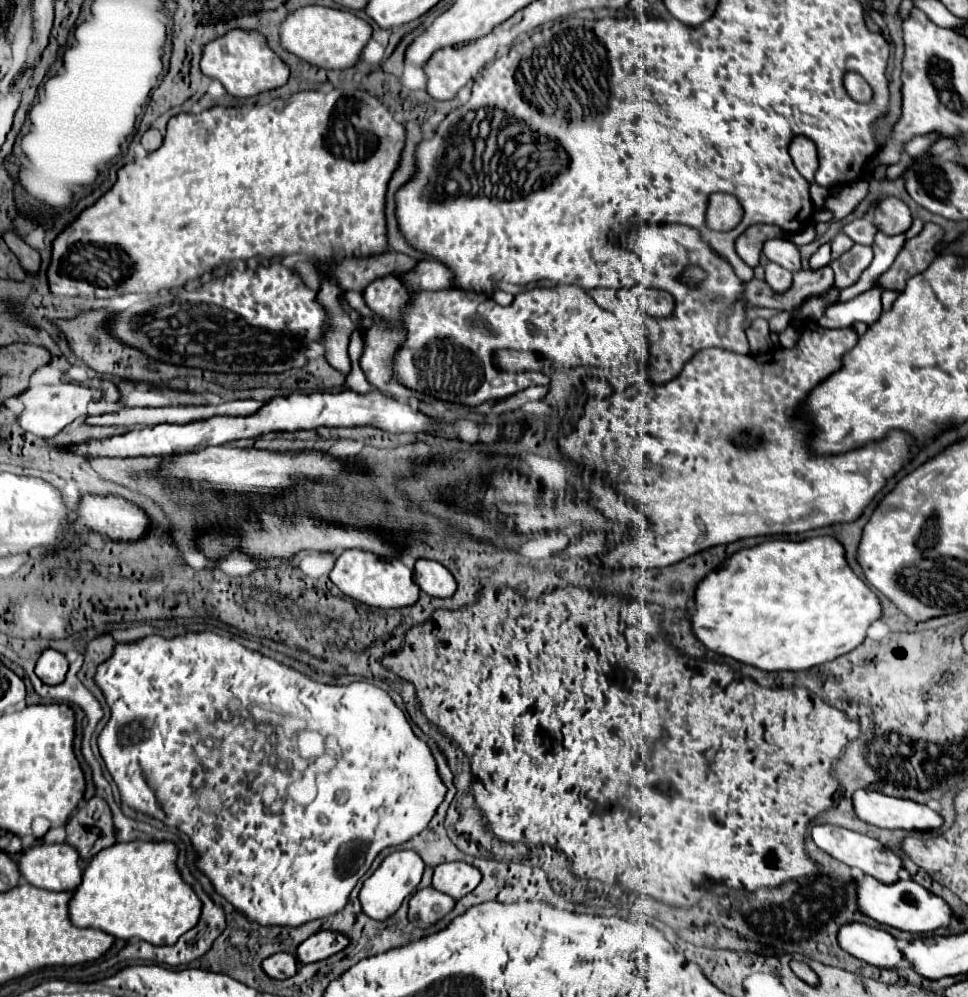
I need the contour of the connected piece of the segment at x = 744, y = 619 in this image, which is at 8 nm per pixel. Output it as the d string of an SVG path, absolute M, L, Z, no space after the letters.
M817 536L801 542L767 540L735 552L723 568L711 572L695 590L695 606L691 614L693 630L709 650L761 670L807 670L835 660L855 650L867 638L867 628L883 614L881 600L851 570L843 544L833 536Z

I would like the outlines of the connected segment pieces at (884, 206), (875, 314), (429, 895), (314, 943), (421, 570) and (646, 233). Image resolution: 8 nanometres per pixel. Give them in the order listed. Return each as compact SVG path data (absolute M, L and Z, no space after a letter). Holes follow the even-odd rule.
M887 196L875 206L873 224L883 234L895 236L895 234L907 232L907 228L911 226L911 212L903 200Z
M871 288L849 302L839 302L839 304L829 306L825 316L819 318L819 326L823 326L823 328L847 328L853 322L873 324L883 312L881 294L883 294L883 290Z
M433 886L421 888L417 890L411 900L409 900L409 920L415 926L427 928L433 922L437 922L439 918L443 918L445 914L449 914L455 906L455 900L439 890L435 890Z
M319 930L297 948L297 960L301 964L319 962L345 950L347 946L349 946L349 938L345 934L333 932L333 930Z
M419 558L415 562L413 582L433 598L449 598L455 594L457 588L455 578L443 564L425 558Z
M645 226L635 234L627 234L621 240L627 248L637 252L643 260L649 254L659 254L665 264L659 264L659 276L665 282L663 290L675 296L675 312L669 318L653 318L649 322L649 330L653 330L653 338L649 340L649 362L643 366L645 376L653 384L663 384L675 378L683 364L689 362L703 348L725 348L737 354L749 354L749 340L745 334L747 328L747 298L745 298L745 282L735 274L729 262L721 258L701 236L697 228L691 226ZM677 244L677 254L669 256L669 248ZM699 266L705 270L705 278L699 286L685 286L679 278L691 268Z

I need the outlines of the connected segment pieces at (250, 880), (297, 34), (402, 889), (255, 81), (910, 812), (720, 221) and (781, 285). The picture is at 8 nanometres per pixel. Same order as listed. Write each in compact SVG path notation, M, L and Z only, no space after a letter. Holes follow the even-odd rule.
M203 630L203 632L185 632L185 634L181 634L181 636L175 636L175 638L163 638L163 636L159 636L159 634L151 634L151 636L145 636L145 638L139 638L139 640L135 640L135 642L117 642L117 644L115 644L115 648L113 648L113 654L111 654L111 658L107 658L107 660L105 660L105 662L101 662L101 664L99 664L99 666L97 666L97 672L95 672L95 678L93 678L93 680L95 680L95 684L97 684L97 686L99 686L99 690L101 690L101 692L103 692L103 696L105 696L105 702L107 702L107 706L109 706L109 710L111 710L111 718L109 718L109 722L107 722L107 724L105 724L105 728L103 728L103 730L101 730L101 734L99 734L99 738L97 738L97 744L99 744L99 752L101 752L101 756L103 756L103 760L105 760L105 766L107 766L107 770L109 770L109 774L111 774L111 776L113 776L113 780L115 780L115 784L117 784L117 788L119 788L119 794L121 794L121 802L123 802L123 804L125 804L125 806L129 806L129 808L133 808L133 810L137 810L137 812L143 812L143 814L147 814L147 816L151 816L151 818L157 818L157 820L161 820L161 822L163 822L163 824L165 824L165 826L171 826L171 828L177 828L177 830L181 830L181 832L183 832L183 834L187 834L187 836L189 836L189 840L191 840L191 846L193 846L193 850L195 850L195 852L196 852L196 853L197 853L197 856L199 856L199 858L197 858L197 868L198 868L198 869L199 869L199 870L200 870L200 871L201 871L201 872L203 872L203 873L204 873L204 874L205 874L205 875L206 875L206 876L207 876L207 878L209 878L209 880L211 880L211 884L213 884L213 888L215 888L215 892L217 892L217 894L219 894L219 896L223 896L223 898L225 898L225 900L227 900L227 902L231 902L231 904L233 904L233 908L235 908L235 910L237 910L237 912L241 912L241 914L243 914L243 916L247 916L247 920L251 920L251 922L255 922L255 924L259 924L259 926L301 926L301 924L305 924L305 922L311 922L311 920L317 920L317 918L325 918L325 916L331 916L331 914L337 914L337 912L341 912L341 910L343 910L343 908L345 908L345 904L347 904L347 902L349 902L349 894L351 894L351 890L353 890L353 888L355 888L355 884L357 884L357 880L359 880L359 878L361 878L361 876L363 876L363 874L365 874L365 872L367 872L367 868L369 868L369 866L371 866L371 862L373 862L373 860L375 860L375 856L377 856L377 854L379 854L379 852L381 852L381 850L383 850L383 848L385 848L385 846L397 846L397 844L403 844L403 842L407 842L407 840L411 840L411 838L413 838L413 836L417 836L417 834L419 834L419 832L423 832L423 830L425 830L425 826L427 826L427 824L429 824L429 822L431 822L431 818L433 818L433 816L435 816L435 812L437 812L437 808L439 808L439 804L441 804L441 802L443 802L443 798L445 798L445 794L447 794L447 786L445 786L445 784L443 784L443 780L442 780L442 779L441 779L441 777L440 777L440 775L439 775L439 773L438 773L438 771L437 771L437 766L436 766L436 762L435 762L435 758L434 758L434 757L433 757L433 752L431 752L431 748L429 748L429 746L427 746L427 744L425 744L425 742L423 742L423 740L421 740L421 738L417 738L417 736L415 736L415 734L413 734L413 730L412 730L412 728L411 728L411 724L410 724L410 722L409 722L409 720L407 720L407 718L405 718L405 714L403 714L403 710L401 710L401 708L399 708L399 706L397 706L397 704L395 704L395 702L393 702L393 700L391 700L391 696L389 696L389 695L388 695L388 694L387 694L387 693L386 693L386 692L385 692L385 691L384 691L384 690L382 690L382 689L381 689L381 688L378 688L378 687L376 687L376 686L374 686L374 685L373 685L373 684L369 684L369 682L365 682L365 680L361 680L361 681L355 681L355 682L353 682L353 683L350 683L350 684L349 684L349 685L346 685L346 686L340 686L340 685L339 685L339 684L323 684L323 682L317 682L317 680L313 680L313 678L309 678L309 676L307 676L307 674L303 674L303 672L299 672L299 670L295 670L295 668L291 668L291 666L285 666L285 664L279 664L279 662L277 662L277 660L273 660L273 658L271 658L271 660L267 660L267 658L269 658L269 656L265 656L265 654L261 654L261 652L257 652L257 650L249 650L249 648L245 648L245 646L241 646L241 644L239 644L239 642L233 642L233 638L229 638L229 636L217 636L217 634L213 634L213 632L211 632L211 630ZM233 700L237 700L237 702L241 702L241 706L243 706L243 710L245 710L245 712L249 712L249 718L251 718L251 720L253 720L253 718L263 718L263 722L265 722L265 720L285 720L285 718L295 718L295 714L301 714L301 720L305 720L305 722L307 722L307 726L309 726L309 728L311 728L311 730L317 730L317 732L325 732L325 736L333 736L333 738L337 738L337 742L339 742L339 746L341 746L341 764L339 764L339 766L337 766L337 768L335 768L335 770L333 770L333 774L325 774L325 776L323 776L323 778L321 778L321 782L317 782L317 790L319 790L319 792L317 792L317 800L313 800L313 804L307 804L307 806L301 806L301 804L297 804L297 802L295 802L295 800L293 800L293 798L291 798L291 796L289 796L289 794L287 794L287 790L285 790L285 788L287 788L287 786L283 786L283 788L281 788L281 792L277 792L277 800L275 800L275 802L273 802L273 808L271 808L271 806L265 806L265 804L263 804L263 800L261 800L261 792L263 792L263 780L265 780L265 778L263 778L263 776L261 776L261 774L259 774L259 778L257 778L257 774L253 774L253 776L247 776L247 774L249 774L249 772L247 772L247 770L245 770L245 772L237 772L237 774L243 774L243 776L235 776L235 772L231 772L231 774L227 774L227 772L223 772L223 774L217 774L217 772L219 772L219 770L217 770L217 768L223 768L223 764L221 764L221 762L219 762L219 758L217 758L217 762L215 762L215 766L207 766L207 764L205 764L205 762L203 762L203 758L197 758L197 756L199 756L199 754L201 754L201 752L203 752L203 748L205 748L205 746L207 746L207 738L209 738L209 732L211 732L211 734L213 734L213 730L215 730L215 720L219 720L219 716L221 716L221 712L223 712L223 710L225 710L225 704L227 704L227 702L233 702ZM133 766L135 766L135 768L137 768L137 770L135 770L135 772L133 772L133 774L137 774L137 776L131 776L131 768L133 768ZM393 770L399 770L399 772L397 772L397 774L405 774L405 780L395 780L395 776L393 776ZM325 814L327 814L327 816L329 816L329 820L319 820L319 818L321 818L321 816L325 816Z
M305 6L293 14L281 24L281 44L289 52L297 54L299 58L307 60L313 66L319 68L349 68L355 66L361 60L361 52L371 40L373 28L363 18L355 16L349 10L337 10L337 8L325 8L325 6Z
M397 850L397 852L391 852L381 862L381 866L363 882L363 888L359 892L359 900L361 900L363 912L367 916L371 916L373 920L385 920L391 914L395 914L399 910L401 902L415 892L415 888L421 882L421 876L423 876L423 868L425 868L423 860L413 850Z
M229 30L225 36L219 36L203 46L201 54L201 70L209 78L217 78L225 90L235 98L247 98L265 90L279 88L289 78L289 66L275 54L257 30Z
M857 790L853 794L853 806L861 820L877 828L937 830L943 824L943 816L925 804L873 790Z
M715 192L709 196L707 206L707 228L709 230L727 231L737 226L743 212L735 196L725 192Z
M769 262L765 266L765 280L769 282L769 286L775 292L787 292L793 286L793 274L789 274L789 270L785 270L773 262Z

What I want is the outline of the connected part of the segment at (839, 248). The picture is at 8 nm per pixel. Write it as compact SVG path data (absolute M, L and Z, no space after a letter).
M839 232L831 244L831 258L839 258L843 252L847 252L853 246L853 240L849 240L843 232Z

